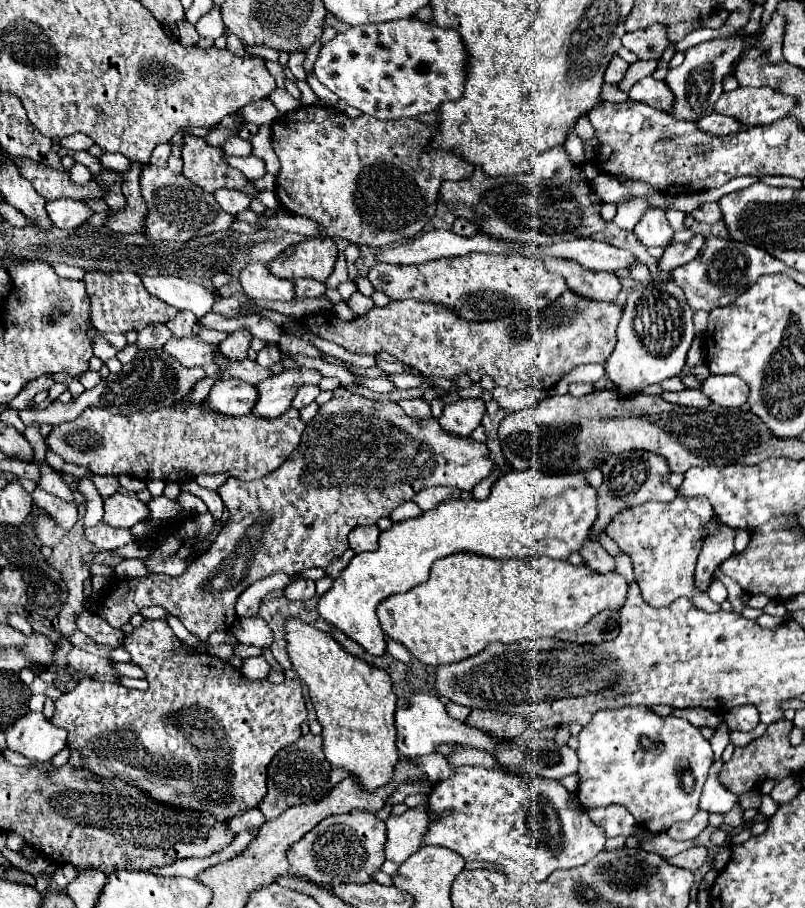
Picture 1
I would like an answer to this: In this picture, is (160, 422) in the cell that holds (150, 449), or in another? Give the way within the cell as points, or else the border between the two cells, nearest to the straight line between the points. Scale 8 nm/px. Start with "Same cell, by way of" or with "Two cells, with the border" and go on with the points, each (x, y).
Same cell, by way of (157, 443)

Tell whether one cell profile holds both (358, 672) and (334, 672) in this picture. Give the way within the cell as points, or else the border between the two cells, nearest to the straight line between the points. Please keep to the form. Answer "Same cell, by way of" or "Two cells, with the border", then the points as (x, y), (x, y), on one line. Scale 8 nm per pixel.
Same cell, by way of (345, 679)

